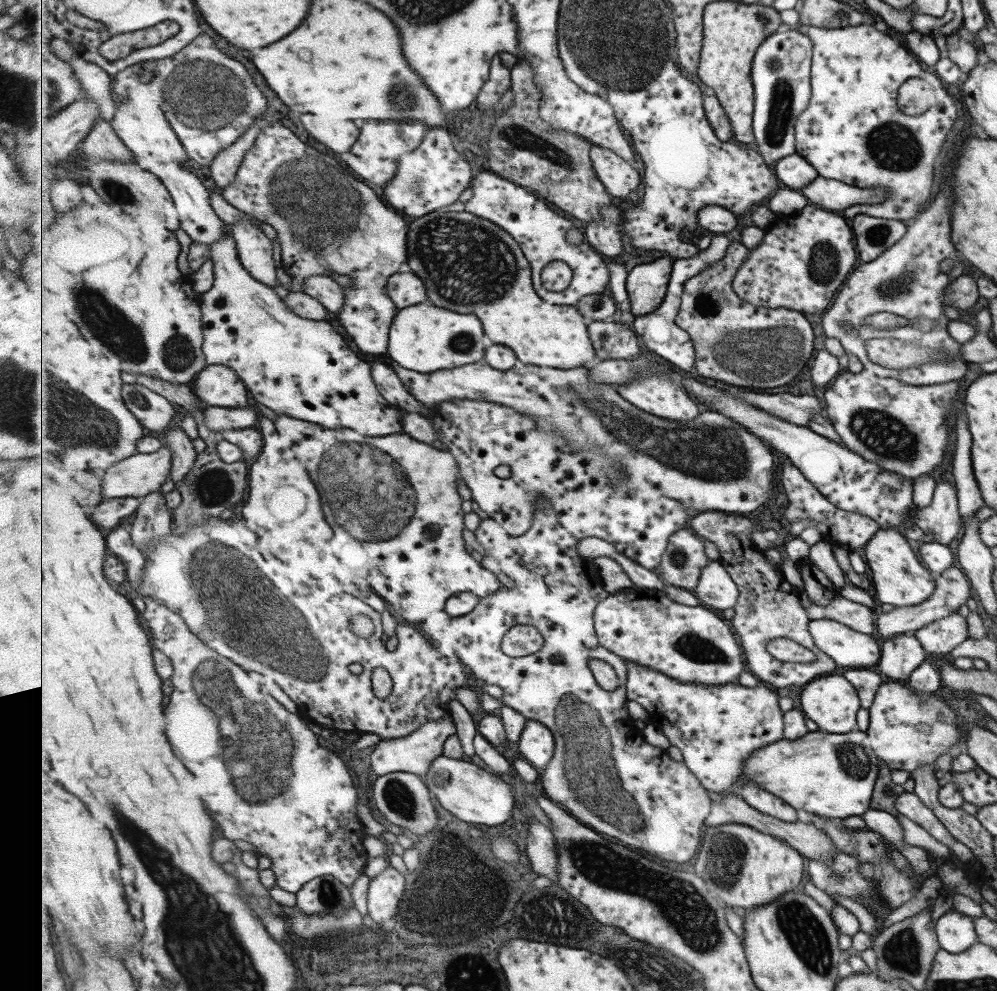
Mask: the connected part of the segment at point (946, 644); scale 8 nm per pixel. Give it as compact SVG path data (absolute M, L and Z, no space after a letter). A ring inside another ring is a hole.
M955 612L928 622L912 634L927 655L941 657L967 638L968 628L966 618Z

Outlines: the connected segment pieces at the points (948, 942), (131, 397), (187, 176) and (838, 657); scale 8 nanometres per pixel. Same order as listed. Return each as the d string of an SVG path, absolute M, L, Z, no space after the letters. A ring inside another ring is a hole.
M953 909L935 920L934 933L939 948L951 954L959 954L978 942L973 919Z
M136 382L123 386L122 397L145 428L157 432L170 429L176 408L166 395Z
M153 160L151 168L147 168L147 170L155 172L163 180L163 186L169 190L171 198L175 201L175 208L180 214L181 228L192 241L211 246L214 242L221 240L223 236L231 234L230 226L223 224L223 220L213 212L209 190L205 188L205 184L193 172L189 172L183 166L173 166L173 162L163 164L163 168L161 168L159 160Z
M810 620L808 631L814 646L836 666L870 668L879 660L881 650L871 635L855 632L835 620Z

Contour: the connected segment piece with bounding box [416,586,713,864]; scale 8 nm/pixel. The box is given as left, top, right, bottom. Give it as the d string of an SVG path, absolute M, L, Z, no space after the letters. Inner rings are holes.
M503 587L479 601L476 609L469 614L454 617L446 610L431 612L424 621L416 626L435 643L447 644L447 647L461 659L461 663L469 667L477 679L487 681L489 685L497 685L503 690L504 704L523 714L528 720L541 721L552 730L555 737L556 751L551 762L544 768L545 772L539 778L544 792L552 801L566 806L575 818L586 822L593 830L607 834L623 841L625 845L640 850L651 852L663 860L671 862L687 862L693 858L701 844L701 834L707 826L707 817L711 814L712 802L707 794L707 789L691 773L684 761L675 761L663 748L649 745L641 729L637 729L636 720L629 716L627 702L627 680L629 669L627 663L617 654L603 646L597 649L587 647L583 637L576 630L563 628L563 624L555 622L555 638L553 622L545 618L537 618L531 614L532 601L521 591ZM517 625L539 626L541 632L549 638L547 644L539 653L518 657L503 653L502 643L506 632ZM595 663L608 663L620 679L620 687L613 692L599 686L594 676Z

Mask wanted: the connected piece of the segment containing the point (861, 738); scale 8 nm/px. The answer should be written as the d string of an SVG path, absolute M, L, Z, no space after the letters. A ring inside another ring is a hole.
M819 730L807 731L797 740L783 738L756 750L744 764L744 784L753 782L783 798L797 810L836 821L847 816L861 816L869 809L868 804L879 770L878 761L879 759L871 750L865 731L854 730L845 734L826 733Z

